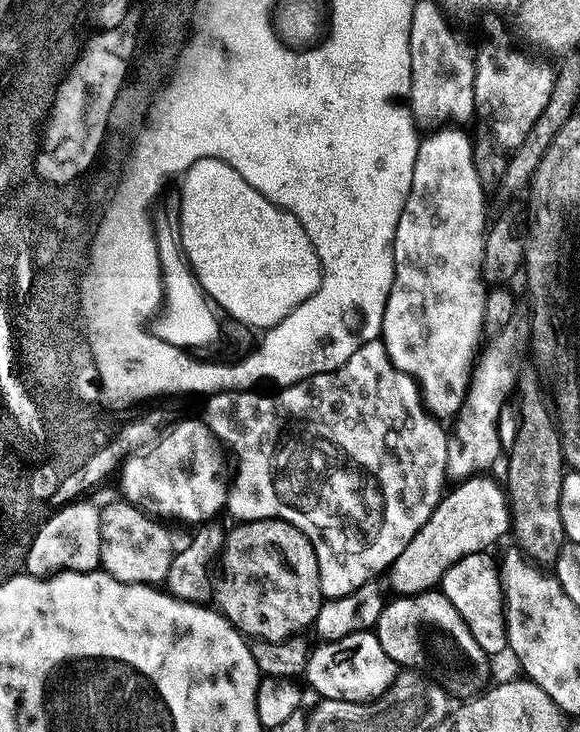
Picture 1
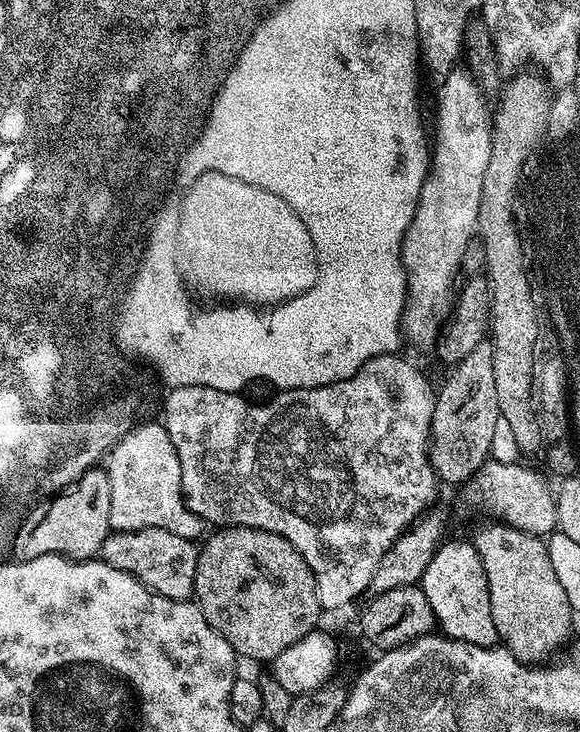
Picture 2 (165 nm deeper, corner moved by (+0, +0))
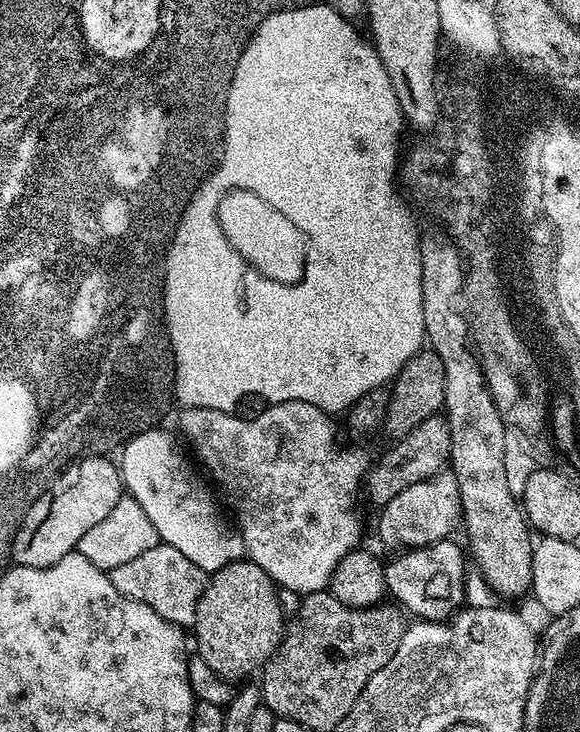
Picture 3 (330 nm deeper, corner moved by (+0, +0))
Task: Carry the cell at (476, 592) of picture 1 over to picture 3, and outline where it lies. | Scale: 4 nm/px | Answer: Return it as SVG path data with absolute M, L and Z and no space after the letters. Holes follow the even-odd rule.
M449 538L426 548L409 548L393 555L396 557L384 564L384 586L387 595L393 596L391 599L402 606L405 613L413 612L416 615L413 617L420 620L444 622L465 603L466 552L454 541L455 539Z

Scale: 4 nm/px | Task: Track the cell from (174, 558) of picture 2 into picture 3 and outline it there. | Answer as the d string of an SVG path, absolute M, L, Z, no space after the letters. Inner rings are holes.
M158 543L150 550L138 554L138 558L130 558L130 562L122 562L122 566L111 569L114 587L131 600L150 606L160 612L174 624L192 626L196 623L199 602L204 594L206 574L182 550L174 550L174 546Z

